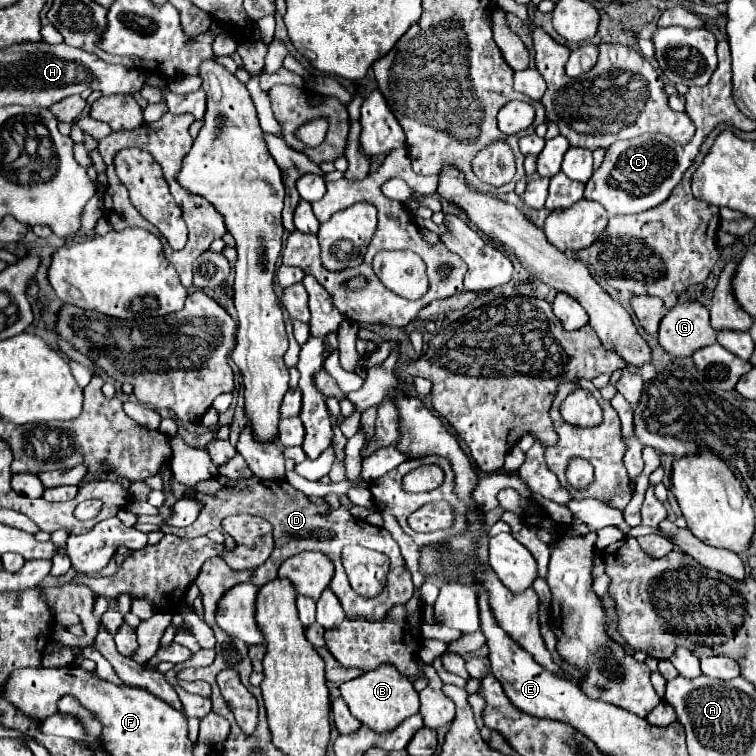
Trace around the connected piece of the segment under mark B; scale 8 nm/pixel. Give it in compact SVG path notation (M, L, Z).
M378 667L374 671L366 671L360 677L346 681L340 685L340 695L346 701L346 705L350 707L350 713L368 729L376 731L376 733L388 733L392 729L396 729L404 719L412 717L418 713L418 693L412 687L412 683L408 683L408 679L404 675L400 675L394 667Z

